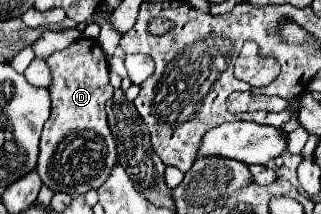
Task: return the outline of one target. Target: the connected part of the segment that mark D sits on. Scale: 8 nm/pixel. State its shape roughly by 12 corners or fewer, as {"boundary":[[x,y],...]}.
{"boundary":[[79,38],[49,56],[37,172],[97,190],[117,162],[107,58]]}

